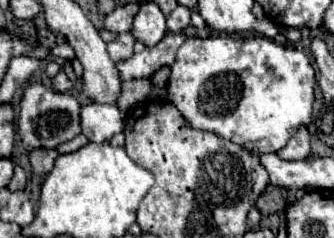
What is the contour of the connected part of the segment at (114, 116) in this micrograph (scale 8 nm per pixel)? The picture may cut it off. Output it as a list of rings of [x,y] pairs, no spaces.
[[[90,103],[82,107],[82,133],[94,143],[106,143],[124,131],[126,115],[112,105]]]

